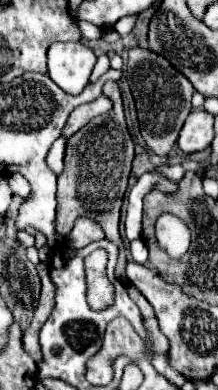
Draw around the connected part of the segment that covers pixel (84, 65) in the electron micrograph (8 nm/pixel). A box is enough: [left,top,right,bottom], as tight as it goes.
[48,43,96,93]

